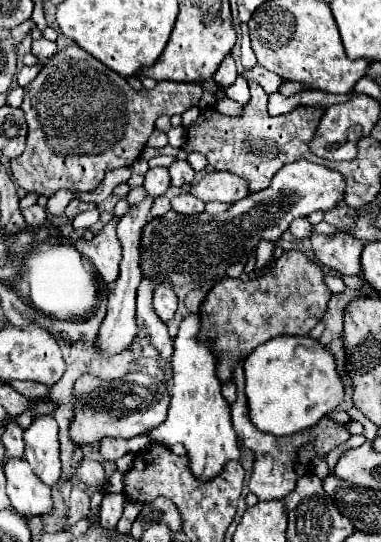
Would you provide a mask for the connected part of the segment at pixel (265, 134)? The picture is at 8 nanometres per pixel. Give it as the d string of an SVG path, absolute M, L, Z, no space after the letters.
M249 81L250 99L243 107L243 113L237 117L221 115L215 109L201 109L199 121L187 127L185 147L191 151L199 151L207 157L209 165L217 171L229 171L245 179L249 193L261 191L269 185L273 175L285 165L297 159L319 161L317 155L309 151L309 141L313 139L315 129L325 113L319 107L299 105L291 113L281 117L271 117L267 112L269 95L261 89L259 83Z

